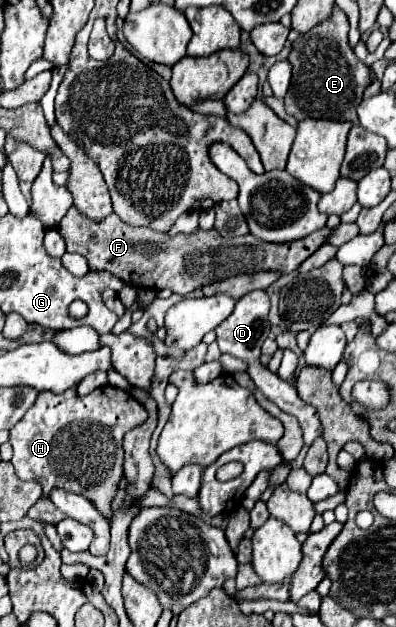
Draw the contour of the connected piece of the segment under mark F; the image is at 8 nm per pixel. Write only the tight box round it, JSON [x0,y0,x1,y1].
[59,207,333,295]

